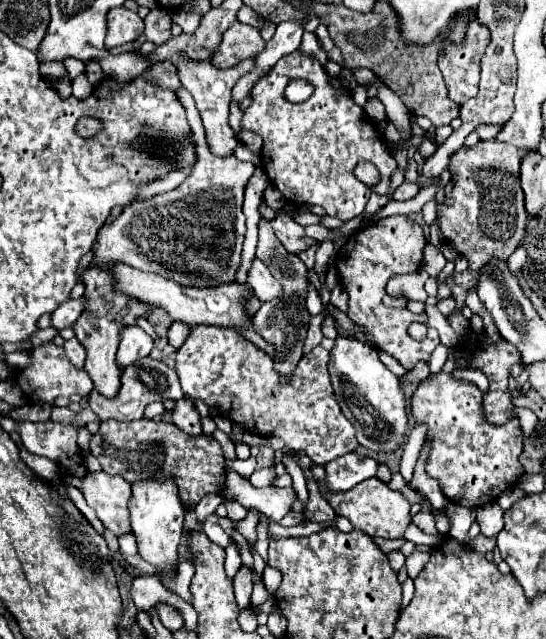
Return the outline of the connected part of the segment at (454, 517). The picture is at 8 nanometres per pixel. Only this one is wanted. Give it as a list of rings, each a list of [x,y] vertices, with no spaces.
[[[449,504],[447,506],[447,514],[451,518],[451,530],[449,530],[449,536],[457,538],[459,542],[467,544],[469,542],[469,526],[475,522],[475,508],[465,508],[461,504]]]

